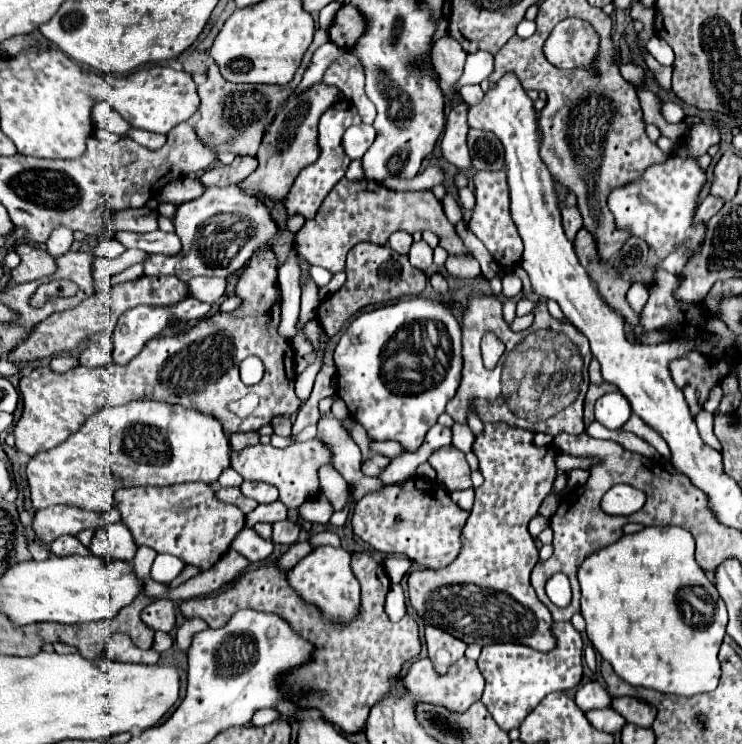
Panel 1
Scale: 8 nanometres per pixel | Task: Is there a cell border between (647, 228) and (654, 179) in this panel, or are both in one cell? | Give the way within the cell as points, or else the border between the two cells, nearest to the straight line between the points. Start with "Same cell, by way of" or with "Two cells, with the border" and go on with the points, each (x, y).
Same cell, by way of (676, 206)

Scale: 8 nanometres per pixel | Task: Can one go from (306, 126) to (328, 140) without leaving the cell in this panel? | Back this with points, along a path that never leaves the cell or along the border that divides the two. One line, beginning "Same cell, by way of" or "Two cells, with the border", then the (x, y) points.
Two cells, with the border (284, 203), (299, 172), (305, 166), (314, 164), (319, 159), (318, 123), (321, 116), (337, 101)

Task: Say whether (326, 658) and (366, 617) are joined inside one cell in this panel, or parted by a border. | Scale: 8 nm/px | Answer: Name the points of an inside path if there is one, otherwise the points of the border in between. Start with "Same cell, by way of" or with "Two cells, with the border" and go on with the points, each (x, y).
Same cell, by way of (348, 638)

